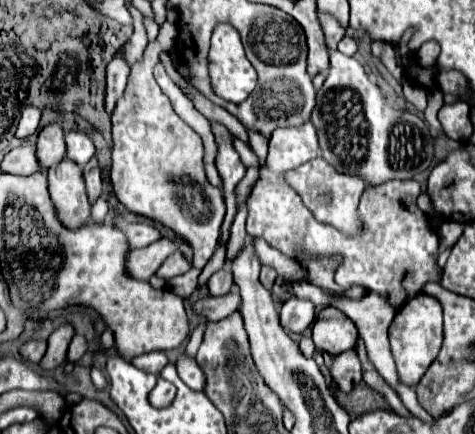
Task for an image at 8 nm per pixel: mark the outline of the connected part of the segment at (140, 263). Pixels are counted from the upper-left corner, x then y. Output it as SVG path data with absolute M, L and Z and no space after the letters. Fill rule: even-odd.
M162 237L160 241L150 243L148 247L132 249L128 263L126 263L126 269L134 279L146 281L158 271L158 267L166 261L166 257L172 255L176 249L178 249L178 245L172 239Z

